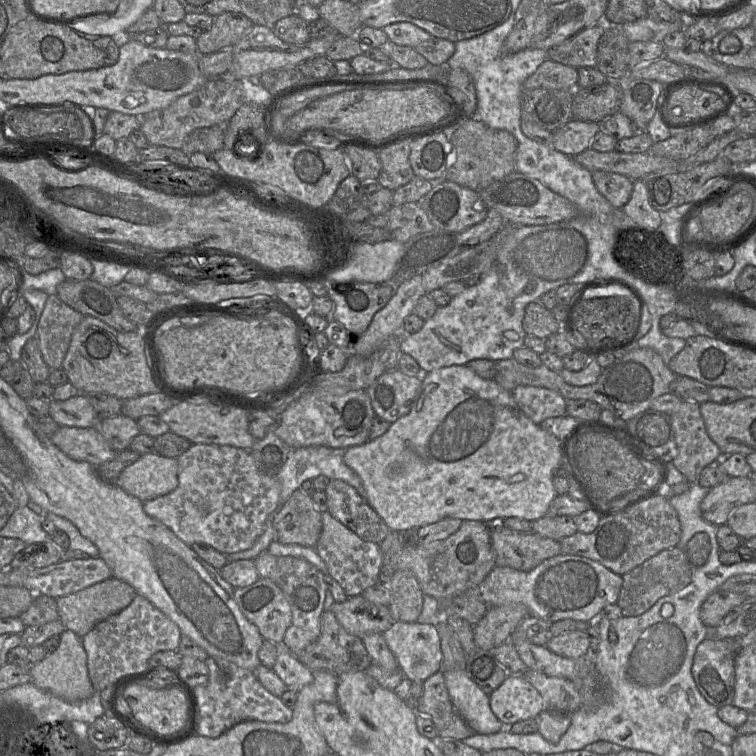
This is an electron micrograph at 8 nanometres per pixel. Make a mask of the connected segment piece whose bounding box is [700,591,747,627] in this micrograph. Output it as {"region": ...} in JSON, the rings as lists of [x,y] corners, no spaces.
{"region":[[[716,591],[702,604],[700,619],[707,627],[716,627],[723,618],[747,597],[734,592]]]}

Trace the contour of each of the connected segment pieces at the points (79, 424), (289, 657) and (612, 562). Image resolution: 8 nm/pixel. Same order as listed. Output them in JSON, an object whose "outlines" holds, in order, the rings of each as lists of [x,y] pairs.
{"outlines":[[[[81,393],[65,401],[50,401],[49,416],[59,427],[88,428],[98,423],[91,401]]],[[[281,642],[274,643],[277,651],[272,670],[287,687],[301,688],[313,682],[313,671],[302,664]]],[[[665,494],[641,502],[624,512],[600,519],[598,526],[591,533],[585,534],[577,531],[559,542],[562,554],[589,558],[622,576],[662,550],[676,547],[680,537],[681,524],[678,514],[671,505],[669,496]]]]}

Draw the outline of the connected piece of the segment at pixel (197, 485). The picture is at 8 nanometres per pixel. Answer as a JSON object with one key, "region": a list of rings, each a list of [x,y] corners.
{"region":[[[192,444],[184,453],[177,458],[178,461],[178,485],[170,493],[158,496],[156,498],[143,501],[143,510],[145,513],[163,523],[168,527],[181,541],[191,546],[194,543],[208,544],[222,554],[230,555],[236,552],[251,548],[256,540],[264,531],[268,518],[279,508],[280,482],[277,477],[267,476],[259,471],[255,460],[250,452],[245,449],[232,447],[229,445],[217,444]]]}

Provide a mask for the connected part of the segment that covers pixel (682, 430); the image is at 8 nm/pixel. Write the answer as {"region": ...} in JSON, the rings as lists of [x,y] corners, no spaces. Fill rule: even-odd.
{"region":[[[682,401],[679,410],[669,415],[677,446],[677,456],[673,459],[672,463],[685,476],[687,482],[697,483],[701,471],[711,462],[720,460],[723,455],[706,431],[699,403]]]}

